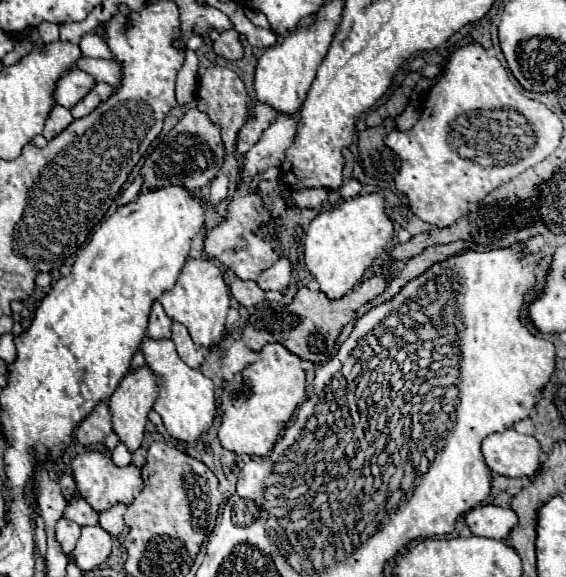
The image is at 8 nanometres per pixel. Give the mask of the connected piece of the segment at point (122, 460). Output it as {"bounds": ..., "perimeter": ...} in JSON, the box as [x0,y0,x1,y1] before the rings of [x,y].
{"bounds":[111,443,131,467],"perimeter":[[[119,443],[113,451],[111,451],[111,459],[117,463],[117,467],[127,467],[131,465],[131,453],[127,451],[127,447],[123,443]]]}

